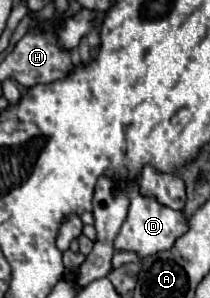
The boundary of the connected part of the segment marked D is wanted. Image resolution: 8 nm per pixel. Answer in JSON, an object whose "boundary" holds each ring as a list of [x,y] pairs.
{"boundary":[[[134,192],[128,216],[114,240],[114,246],[116,250],[132,250],[142,258],[146,258],[160,250],[168,250],[176,242],[176,238],[180,238],[180,234],[184,234],[186,230],[188,230],[188,220],[182,210],[172,210],[160,204],[154,196],[144,196],[140,192]]]}

